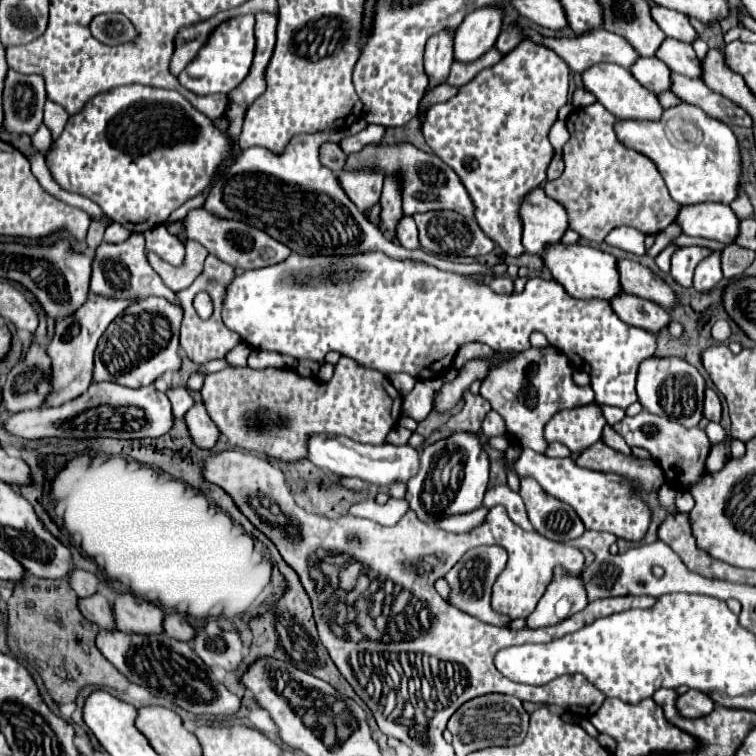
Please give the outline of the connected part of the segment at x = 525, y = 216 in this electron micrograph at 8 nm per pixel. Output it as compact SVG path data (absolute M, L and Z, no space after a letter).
M542 187L528 193L520 217L524 223L522 245L528 253L544 253L546 247L558 243L570 227L566 207L548 197Z

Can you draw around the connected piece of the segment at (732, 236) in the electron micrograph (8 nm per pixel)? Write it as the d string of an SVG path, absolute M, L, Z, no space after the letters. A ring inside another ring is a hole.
M690 205L688 209L682 207L676 219L686 235L714 239L724 245L734 243L740 233L740 219L730 209L730 205Z

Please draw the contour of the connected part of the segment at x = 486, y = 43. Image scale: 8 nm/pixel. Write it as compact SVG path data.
M502 5L480 7L464 17L454 37L454 59L470 63L488 51L504 25L506 9Z

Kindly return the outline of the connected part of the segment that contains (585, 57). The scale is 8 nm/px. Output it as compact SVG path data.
M526 29L526 35L552 47L552 51L556 51L568 63L568 67L578 73L584 73L598 63L616 63L624 69L630 69L640 59L624 37L606 29L584 33L584 37L574 39L544 39L530 29Z

